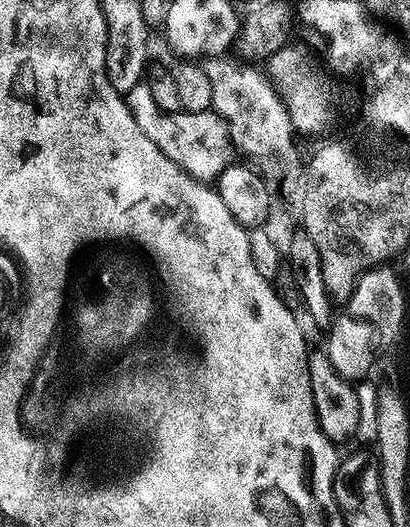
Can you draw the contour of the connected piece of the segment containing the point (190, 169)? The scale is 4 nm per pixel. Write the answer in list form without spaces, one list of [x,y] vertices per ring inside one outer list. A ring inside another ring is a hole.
[[[141,81],[125,92],[124,98],[140,133],[164,153],[180,169],[188,172],[193,179],[199,181],[214,181],[227,166],[232,163],[236,155],[236,148],[230,139],[230,127],[215,111],[191,111],[176,110],[172,112],[162,111],[152,99],[149,85]]]

